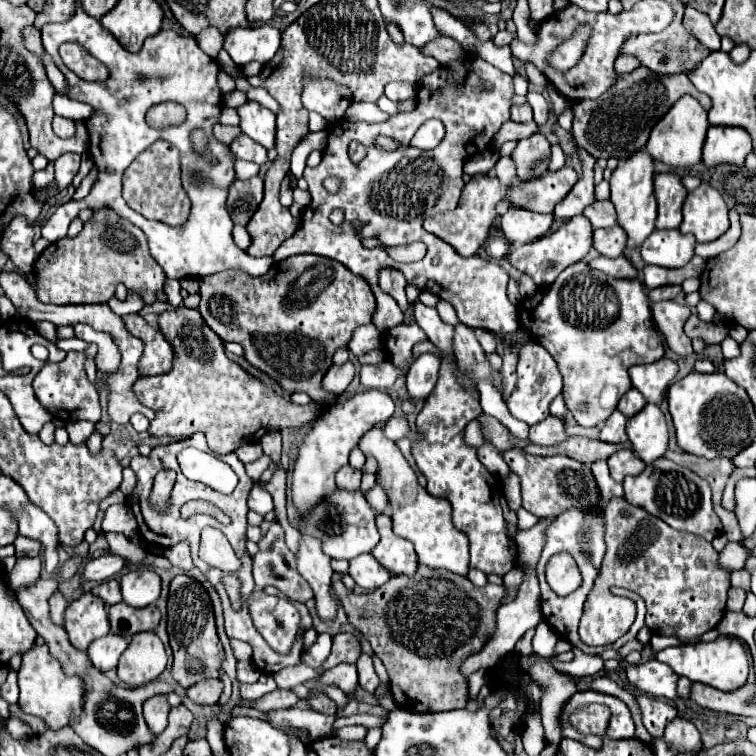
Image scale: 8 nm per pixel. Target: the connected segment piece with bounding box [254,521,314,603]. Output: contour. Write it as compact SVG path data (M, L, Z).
M274 521L268 533L258 543L260 551L254 557L256 587L278 587L290 601L306 603L314 597L312 587L296 571L296 557L284 543L284 529Z

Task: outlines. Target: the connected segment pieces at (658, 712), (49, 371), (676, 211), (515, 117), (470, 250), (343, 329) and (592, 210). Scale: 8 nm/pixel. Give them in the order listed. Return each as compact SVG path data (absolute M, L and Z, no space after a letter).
M636 693L636 699L642 707L642 719L644 719L644 727L648 729L648 733L656 739L656 737L662 737L664 735L664 729L666 725L676 717L676 709L664 701L664 699L652 699L652 697L646 697L646 695L640 695Z
M70 351L64 361L54 365L44 365L42 371L34 379L34 393L42 407L50 411L56 419L70 419L74 415L74 421L100 421L100 403L96 387L88 381L88 375L84 371L84 353Z
M660 173L654 177L654 197L658 205L656 229L676 229L682 223L682 203L686 189L678 175Z
M528 103L512 105L512 121L518 121L518 123L532 121L532 107Z
M476 175L462 191L460 203L454 211L438 213L424 221L424 229L434 233L436 237L450 243L462 257L472 257L478 253L478 249L484 245L490 225L496 219L496 203L504 197L504 187L500 185L498 177L490 175Z
M294 255L294 257L288 257L288 259L280 261L280 263L274 263L274 265L270 267L270 271L268 271L266 275L262 275L262 277L250 277L250 275L244 275L242 271L228 271L228 273L224 271L224 273L214 273L214 275L202 277L202 279L200 279L200 297L202 297L202 301L200 301L200 307L198 307L198 309L200 309L200 313L202 313L202 317L204 317L204 321L208 323L208 327L210 327L222 341L240 343L240 345L244 347L244 351L246 351L246 361L250 361L252 367L256 367L256 369L264 371L266 375L270 375L272 379L276 379L276 381L282 385L284 391L288 391L288 393L304 391L304 393L310 395L312 401L316 401L316 403L320 403L320 405L322 405L322 403L334 403L334 401L336 401L336 397L334 397L332 393L324 391L322 385L320 385L324 373L326 373L328 367L332 365L332 355L334 355L334 351L336 351L338 347L344 347L344 345L348 343L348 339L352 337L352 333L354 333L356 327L368 325L368 323L372 321L372 313L374 313L374 309L376 309L376 299L374 299L368 283L366 283L362 277L356 277L354 273L350 273L342 263L336 263L336 261L328 259L328 257L318 257L318 255Z
M594 201L590 207L584 209L584 217L590 221L594 229L598 227L614 227L616 225L616 211L612 209L612 203L606 201Z

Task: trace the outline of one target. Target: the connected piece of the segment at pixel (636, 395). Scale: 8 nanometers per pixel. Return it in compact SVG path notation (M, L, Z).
M630 389L630 391L620 399L620 403L618 403L618 411L622 411L622 413L630 419L630 417L636 415L644 405L646 405L646 401L644 401L644 397L640 395L640 391Z

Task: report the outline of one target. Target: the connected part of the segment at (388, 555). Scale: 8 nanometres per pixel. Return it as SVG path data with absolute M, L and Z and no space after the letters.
M376 515L376 525L380 531L380 541L372 549L376 561L390 571L390 575L408 575L412 577L418 569L418 557L406 539L400 539L392 531L392 519L388 515Z

